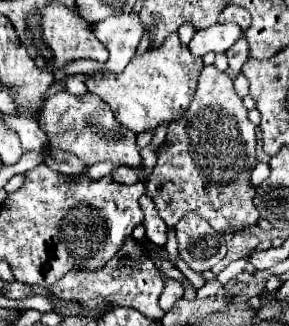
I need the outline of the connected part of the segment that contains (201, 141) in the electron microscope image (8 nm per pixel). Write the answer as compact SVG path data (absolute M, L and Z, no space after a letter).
M206 65L184 117L168 125L166 141L158 149L158 163L146 181L146 195L156 203L160 217L168 227L174 227L186 213L198 211L220 233L230 233L230 229L242 231L256 225L260 217L252 203L254 185L250 183L250 173L256 163L256 127L248 119L248 109L244 107L242 97L234 91L234 81L228 73L220 73L214 65Z

